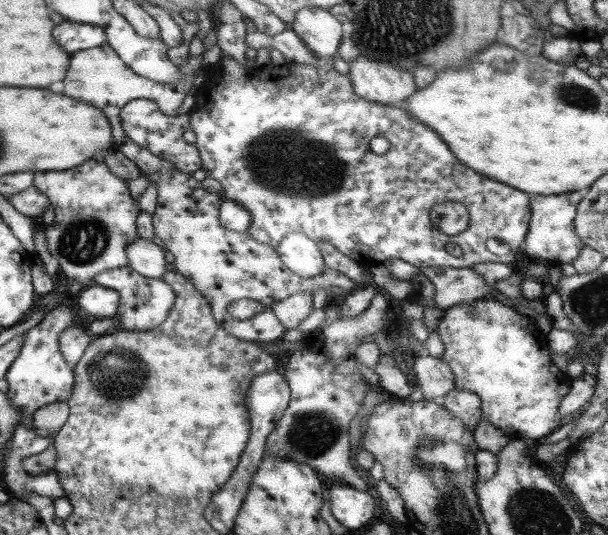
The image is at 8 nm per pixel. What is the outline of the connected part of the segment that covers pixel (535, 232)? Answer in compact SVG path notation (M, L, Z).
M578 190L548 196L529 195L530 218L521 248L525 250L526 256L535 259L540 258L541 263L551 261L558 266L570 264L576 258L584 244L574 234L573 218L577 204L584 198L585 194L586 190Z

